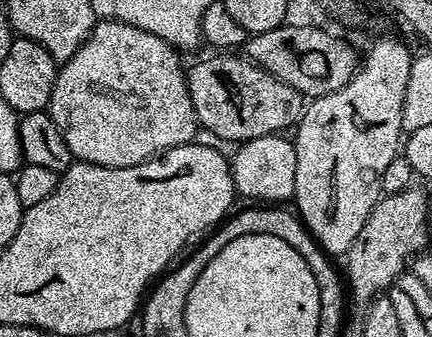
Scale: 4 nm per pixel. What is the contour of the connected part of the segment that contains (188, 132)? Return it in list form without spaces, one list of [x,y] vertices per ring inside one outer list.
[[[99,19],[88,34],[86,41],[58,68],[58,76],[54,79],[52,94],[50,95],[50,103],[48,105],[50,117],[52,122],[56,122],[60,134],[64,136],[64,142],[68,144],[71,157],[83,164],[95,164],[105,168],[127,168],[149,160],[151,156],[157,156],[160,152],[167,152],[169,148],[191,143],[195,139],[200,125],[194,113],[192,98],[188,94],[188,86],[186,85],[187,69],[184,64],[182,68],[181,62],[178,61],[178,56],[179,53],[171,44],[164,42],[164,38],[156,38],[156,34],[148,34],[148,30],[140,30],[136,26],[128,26],[119,20]]]

